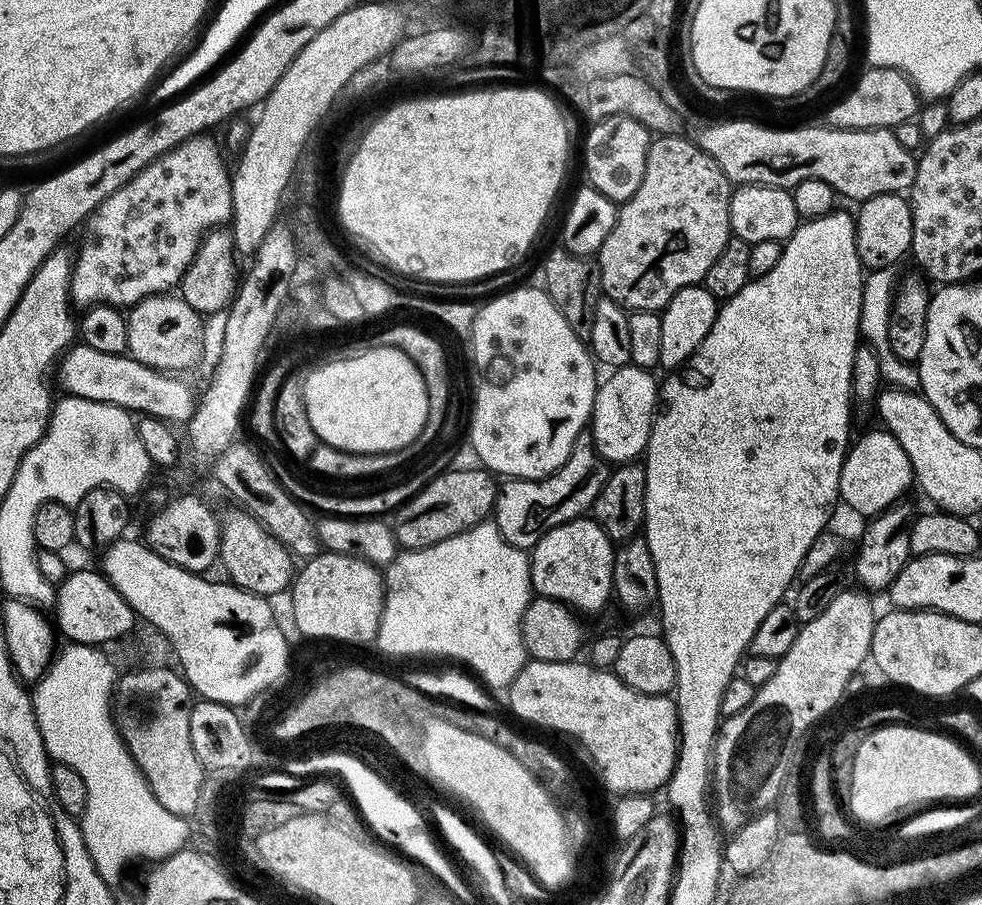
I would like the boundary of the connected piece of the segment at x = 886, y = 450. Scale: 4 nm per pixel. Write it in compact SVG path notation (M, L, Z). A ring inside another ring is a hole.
M876 426L873 432L864 432L851 441L844 454L844 465L840 471L840 500L848 508L853 508L863 518L879 516L892 505L905 499L908 491L914 488L914 477L910 458L902 450L902 442L883 427Z

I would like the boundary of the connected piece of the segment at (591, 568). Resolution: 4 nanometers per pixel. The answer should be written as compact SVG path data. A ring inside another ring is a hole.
M587 515L562 522L530 550L530 578L536 596L557 600L577 614L600 612L613 599L614 562L617 549L597 520Z

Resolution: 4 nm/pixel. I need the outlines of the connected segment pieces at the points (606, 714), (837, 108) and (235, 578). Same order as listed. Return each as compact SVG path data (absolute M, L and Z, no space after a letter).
M529 659L525 663L524 669L514 678L514 682L506 689L508 696L508 704L512 707L512 712L520 720L525 720L528 724L537 724L540 728L553 728L556 732L569 732L573 736L575 743L587 750L590 750L594 756L594 762L600 776L604 779L604 784L610 791L615 794L655 794L660 788L663 789L668 783L668 779L672 777L672 772L676 768L676 756L680 753L680 717L676 714L676 701L668 696L651 696L650 694L642 694L638 690L634 690L630 686L623 684L611 670L601 670L593 667L588 662L569 662L567 664L559 664L558 662L542 662L541 660Z
M865 67L856 85L828 112L827 123L833 128L891 128L913 119L922 100L912 81L897 68Z
M241 508L233 509L220 518L220 564L226 568L229 581L236 587L244 588L256 596L273 598L291 585L294 558L285 545L277 542L255 516Z

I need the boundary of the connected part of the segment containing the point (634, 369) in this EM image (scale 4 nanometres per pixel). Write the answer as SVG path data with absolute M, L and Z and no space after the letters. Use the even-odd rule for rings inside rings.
M628 364L607 373L608 377L599 381L592 407L590 431L592 441L596 443L596 453L609 465L619 466L639 461L648 451L648 439L652 433L653 423L658 415L658 380L652 377L653 373L636 364Z

